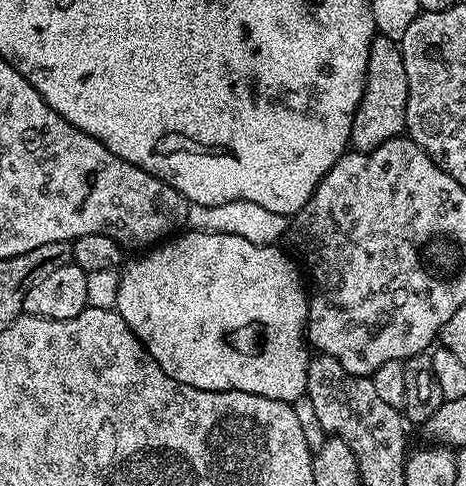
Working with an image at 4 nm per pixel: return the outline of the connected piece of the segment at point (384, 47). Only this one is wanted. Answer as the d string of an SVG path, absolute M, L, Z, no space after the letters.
M375 35L368 56L364 94L352 122L350 148L356 152L371 152L378 146L384 146L384 142L403 135L406 132L407 102L408 74L404 74L404 58L399 41Z

